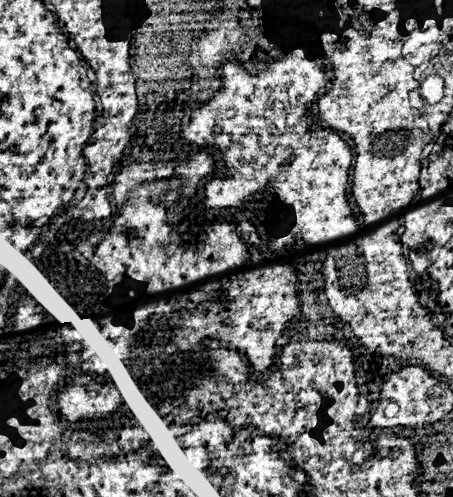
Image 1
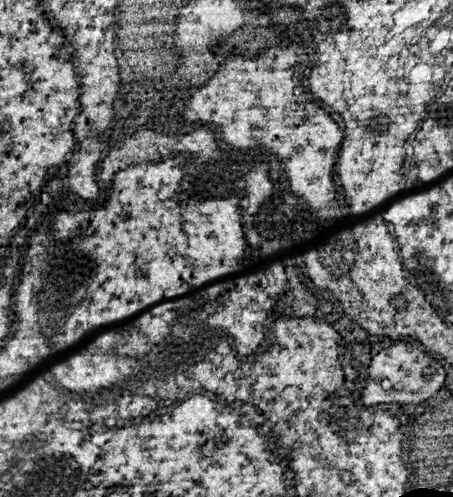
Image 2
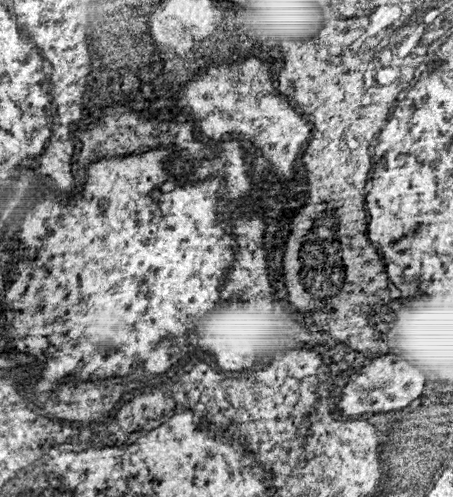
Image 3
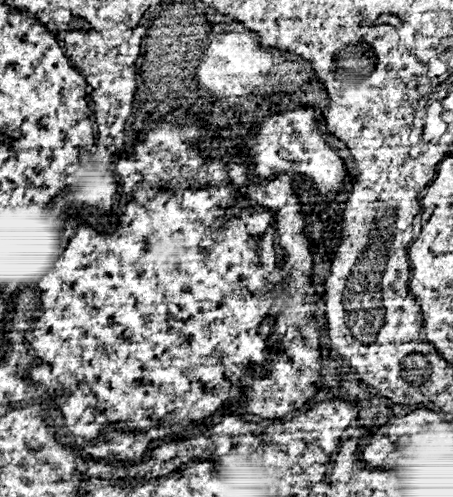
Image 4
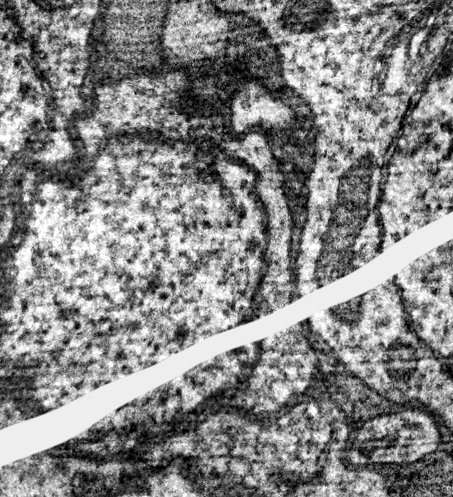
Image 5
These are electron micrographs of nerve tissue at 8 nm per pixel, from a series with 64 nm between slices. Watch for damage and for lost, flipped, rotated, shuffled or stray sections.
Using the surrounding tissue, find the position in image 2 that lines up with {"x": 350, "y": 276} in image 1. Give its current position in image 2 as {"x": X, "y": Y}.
{"x": 335, "y": 249}

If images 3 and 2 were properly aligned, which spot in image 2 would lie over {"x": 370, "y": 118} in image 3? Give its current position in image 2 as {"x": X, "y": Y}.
{"x": 400, "y": 126}

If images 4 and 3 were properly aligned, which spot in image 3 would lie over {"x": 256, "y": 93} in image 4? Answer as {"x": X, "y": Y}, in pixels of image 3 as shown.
{"x": 208, "y": 49}

